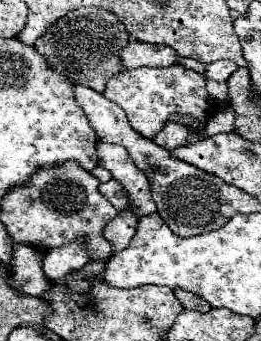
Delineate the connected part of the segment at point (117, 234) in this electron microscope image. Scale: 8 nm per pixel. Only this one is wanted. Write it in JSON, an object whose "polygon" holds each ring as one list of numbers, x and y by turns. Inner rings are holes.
{"polygon":[[122,210,118,214,118,218,114,218,104,228,104,236,106,236,106,240,112,242,114,252,118,252,118,250,128,246,128,242,132,240,132,236,136,232,136,224,138,224,138,216,130,214,130,210]]}

